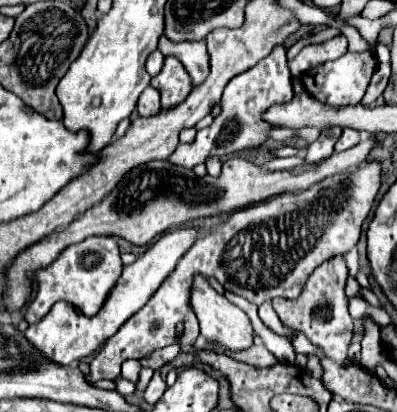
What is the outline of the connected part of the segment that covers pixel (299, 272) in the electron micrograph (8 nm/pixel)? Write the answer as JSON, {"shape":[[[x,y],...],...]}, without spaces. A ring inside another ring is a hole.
{"shape":[[[370,161],[352,173],[326,177],[302,193],[276,195],[274,199],[236,211],[222,229],[216,229],[208,237],[196,241],[196,245],[192,245],[192,249],[180,259],[176,269],[166,277],[148,303],[108,341],[104,341],[102,349],[90,363],[88,381],[116,379],[120,375],[122,361],[144,359],[166,345],[194,345],[196,315],[192,313],[190,293],[196,275],[206,279],[216,277],[226,291],[240,295],[254,305],[276,297],[296,299],[316,265],[322,265],[336,255],[346,255],[352,247],[356,247],[360,227],[380,189],[380,175],[380,163]],[[154,321],[160,321],[156,331],[150,329]],[[178,323],[184,323],[184,333],[178,333]]]}

